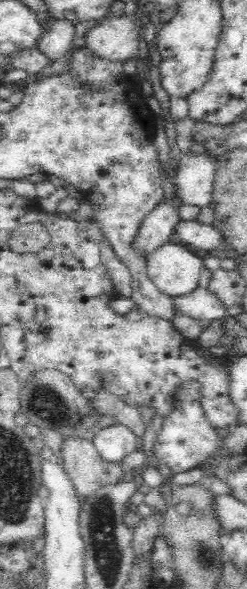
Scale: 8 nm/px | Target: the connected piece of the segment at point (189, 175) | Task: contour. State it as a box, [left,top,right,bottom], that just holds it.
[172,152,215,208]

